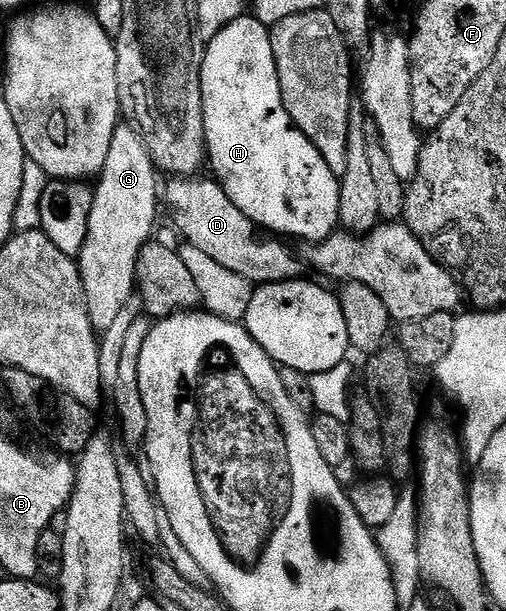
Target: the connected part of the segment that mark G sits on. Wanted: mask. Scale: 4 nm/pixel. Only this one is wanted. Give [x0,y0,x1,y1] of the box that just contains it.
[78,123,158,331]

